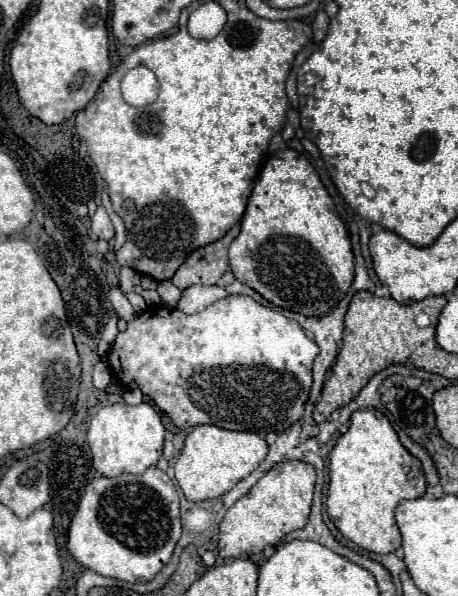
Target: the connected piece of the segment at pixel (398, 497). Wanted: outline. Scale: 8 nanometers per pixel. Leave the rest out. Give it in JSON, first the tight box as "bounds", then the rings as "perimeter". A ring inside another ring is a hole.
{"bounds":[327,409,427,553],"perimeter":[[[375,409],[355,411],[349,431],[331,451],[327,513],[345,539],[373,553],[393,553],[401,547],[395,507],[405,499],[423,497],[427,489],[423,465],[399,441],[389,419]]]}

